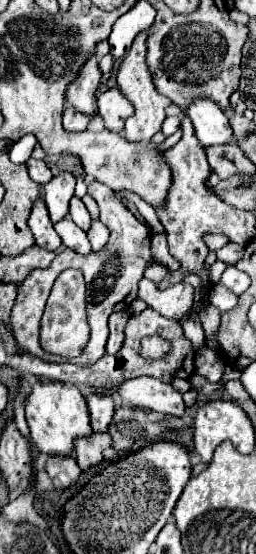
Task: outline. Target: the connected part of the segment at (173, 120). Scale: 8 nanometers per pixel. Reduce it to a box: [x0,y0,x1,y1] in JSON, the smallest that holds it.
[161,104,183,136]

